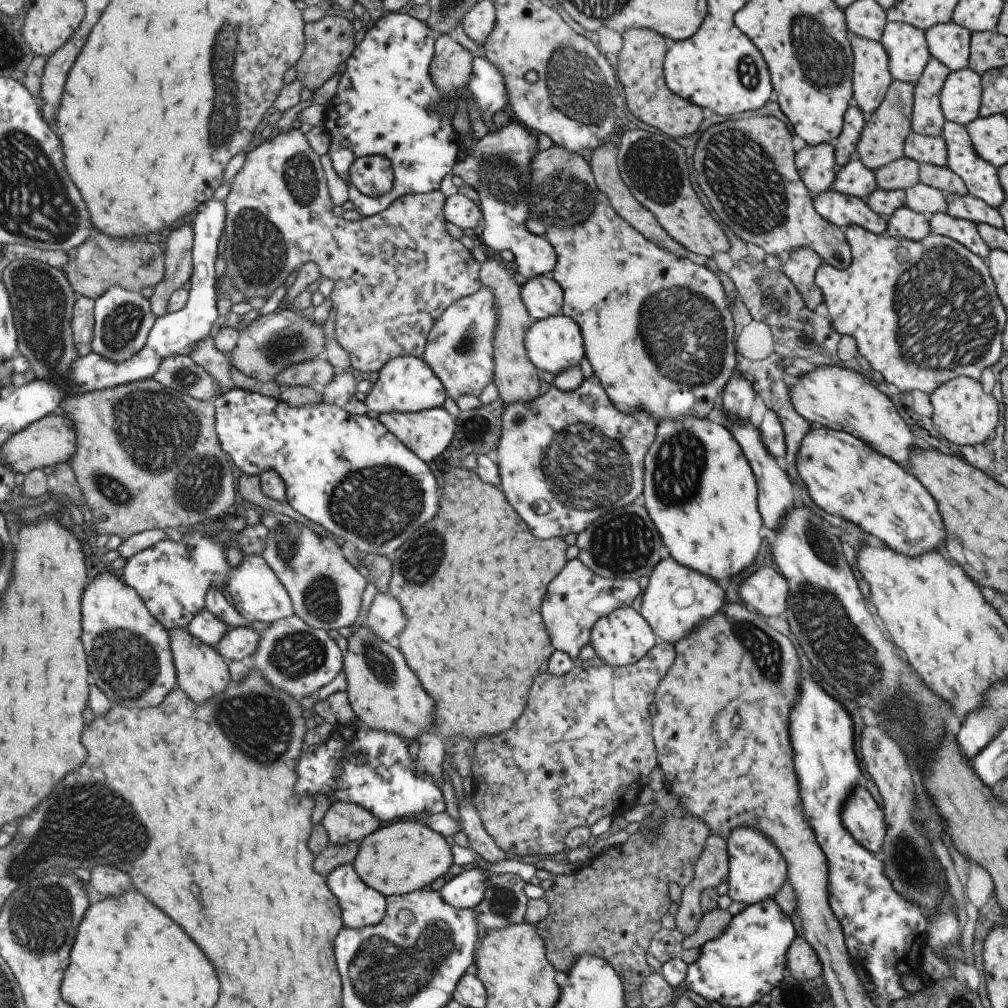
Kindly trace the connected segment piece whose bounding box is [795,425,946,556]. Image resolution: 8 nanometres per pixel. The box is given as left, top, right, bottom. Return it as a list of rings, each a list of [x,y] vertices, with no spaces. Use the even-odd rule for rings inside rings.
[[[811,425],[798,446],[795,464],[808,495],[820,509],[857,524],[867,534],[883,540],[893,552],[899,552],[903,556],[921,556],[935,550],[937,544],[943,542],[946,532],[942,516],[927,489],[905,468],[845,431]]]

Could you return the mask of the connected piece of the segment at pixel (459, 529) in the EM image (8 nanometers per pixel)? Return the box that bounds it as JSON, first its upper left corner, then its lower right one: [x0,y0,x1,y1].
[387,466,568,742]

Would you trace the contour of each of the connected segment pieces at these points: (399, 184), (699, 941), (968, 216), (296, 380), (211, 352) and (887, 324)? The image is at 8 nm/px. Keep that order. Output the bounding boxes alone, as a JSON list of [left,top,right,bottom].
[[321,13,458,217],[681,907,732,950],[946,193,1002,229],[275,357,334,386],[192,335,234,396],[814,225,1006,394]]

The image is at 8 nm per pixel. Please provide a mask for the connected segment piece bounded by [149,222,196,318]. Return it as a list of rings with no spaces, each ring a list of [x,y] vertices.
[[[193,222],[176,228],[165,239],[165,276],[154,286],[149,297],[153,316],[165,316],[172,294],[191,279],[194,273],[194,240],[196,234]]]

